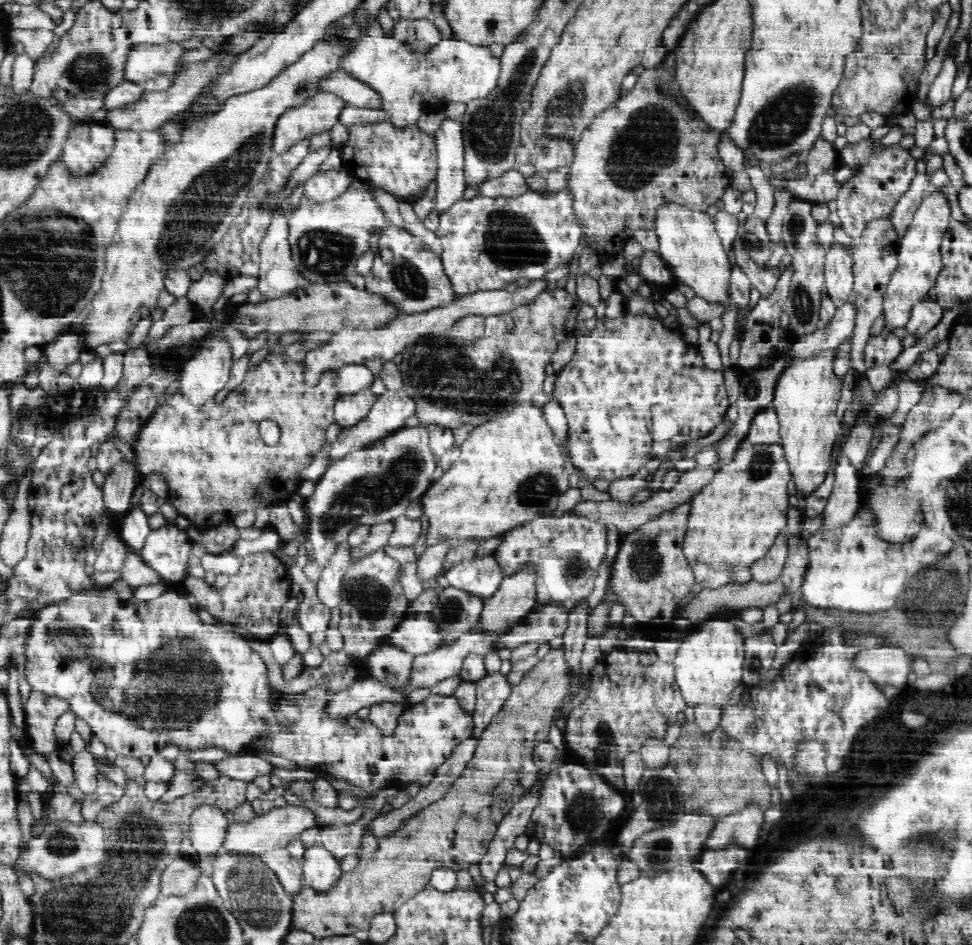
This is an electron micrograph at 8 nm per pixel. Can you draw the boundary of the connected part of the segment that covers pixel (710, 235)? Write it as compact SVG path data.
M666 197L653 208L652 229L658 239L656 252L671 269L674 281L690 285L698 296L721 301L727 291L732 267L712 219L707 211L688 208L680 201Z

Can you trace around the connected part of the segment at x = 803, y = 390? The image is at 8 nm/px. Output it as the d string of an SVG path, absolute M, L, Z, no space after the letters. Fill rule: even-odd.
M842 343L818 349L811 355L794 357L783 366L773 392L772 402L780 415L780 442L786 447L786 457L794 473L795 492L807 494L819 482L830 466L831 448L837 438L840 423L838 404L842 400L844 377L836 371Z

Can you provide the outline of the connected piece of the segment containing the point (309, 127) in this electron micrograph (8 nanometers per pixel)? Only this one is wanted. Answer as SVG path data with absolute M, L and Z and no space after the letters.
M321 90L304 107L296 108L279 120L275 133L276 152L287 151L302 138L330 132L341 123L344 110L349 106L338 93Z

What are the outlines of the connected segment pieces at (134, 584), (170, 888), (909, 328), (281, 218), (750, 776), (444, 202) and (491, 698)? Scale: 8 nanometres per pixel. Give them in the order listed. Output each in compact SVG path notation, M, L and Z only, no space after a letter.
M129 552L121 569L122 576L128 585L136 590L141 587L164 587L164 590L172 589L158 571L150 568L135 552Z
M186 857L172 860L166 869L159 874L158 894L167 897L191 889L193 880L198 873L200 873L200 868L194 860Z
M935 300L918 301L910 309L910 316L905 322L905 332L912 334L917 340L921 339L931 328L934 328L942 318L945 308Z
M275 208L269 216L270 222L266 233L260 242L259 248L259 274L258 289L266 300L277 299L292 294L297 288L304 288L308 284L296 272L295 264L291 259L291 228L290 215L284 208Z
M695 722L681 727L678 739L669 750L669 762L680 777L685 812L706 808L720 818L751 802L770 804L771 788L762 771L761 759L722 724L709 731Z
M446 116L435 133L437 152L436 207L440 212L467 192L463 120Z
M499 672L492 675L486 674L480 680L475 681L476 701L472 721L474 724L472 738L479 739L485 728L492 722L502 708L511 687L508 686L504 676Z

